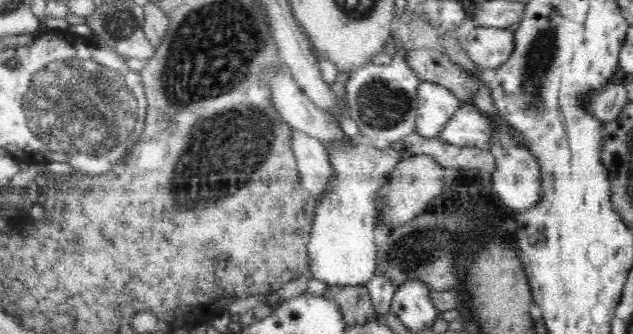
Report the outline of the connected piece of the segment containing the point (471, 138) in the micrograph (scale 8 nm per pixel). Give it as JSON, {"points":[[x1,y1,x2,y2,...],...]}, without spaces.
{"points":[[465,104,453,113,438,137,447,144,488,150,495,129,494,120,489,120,474,106]]}

